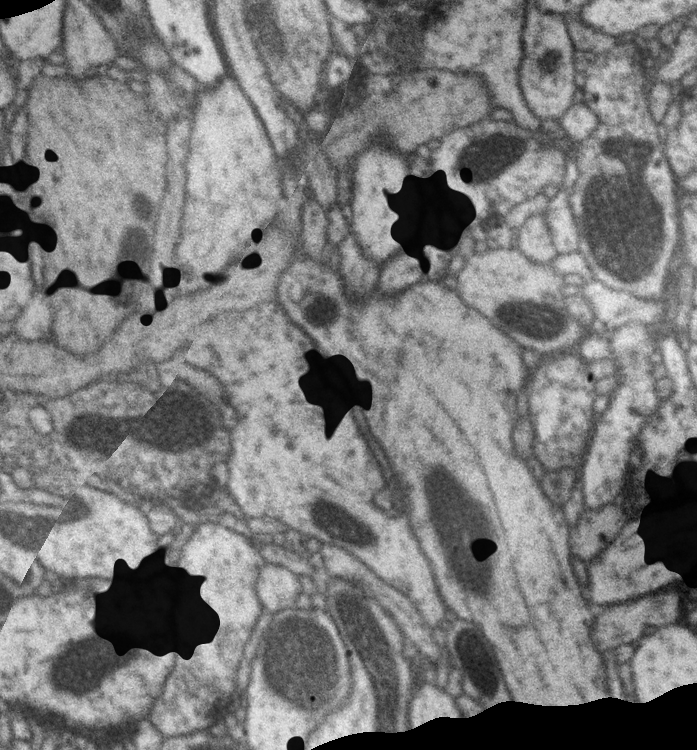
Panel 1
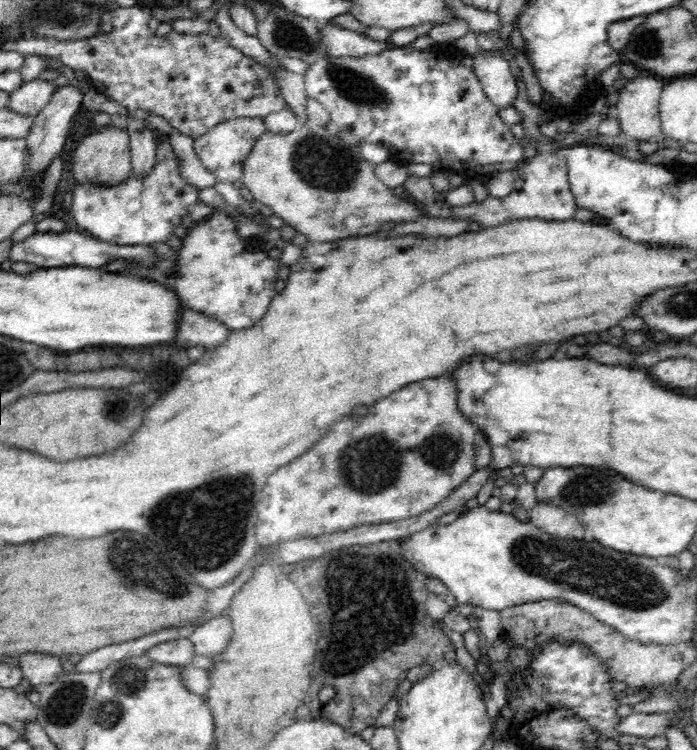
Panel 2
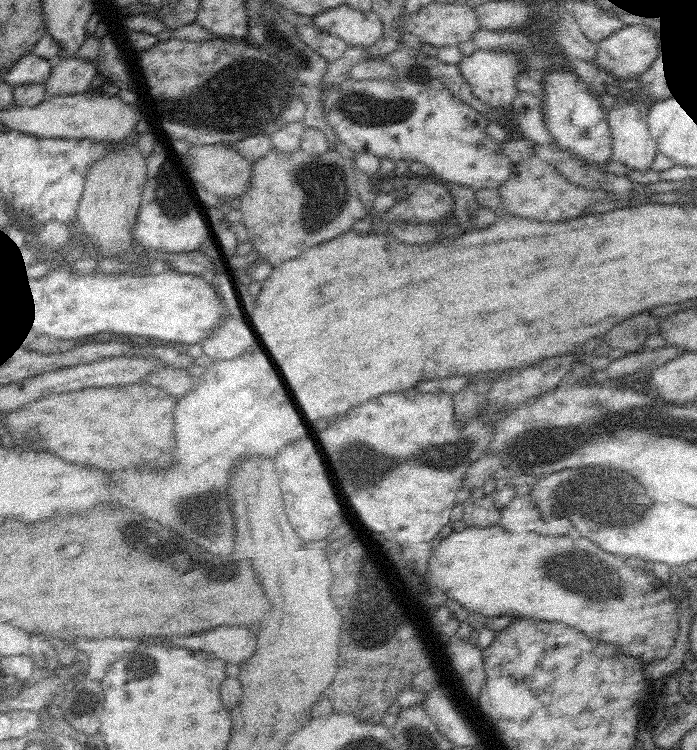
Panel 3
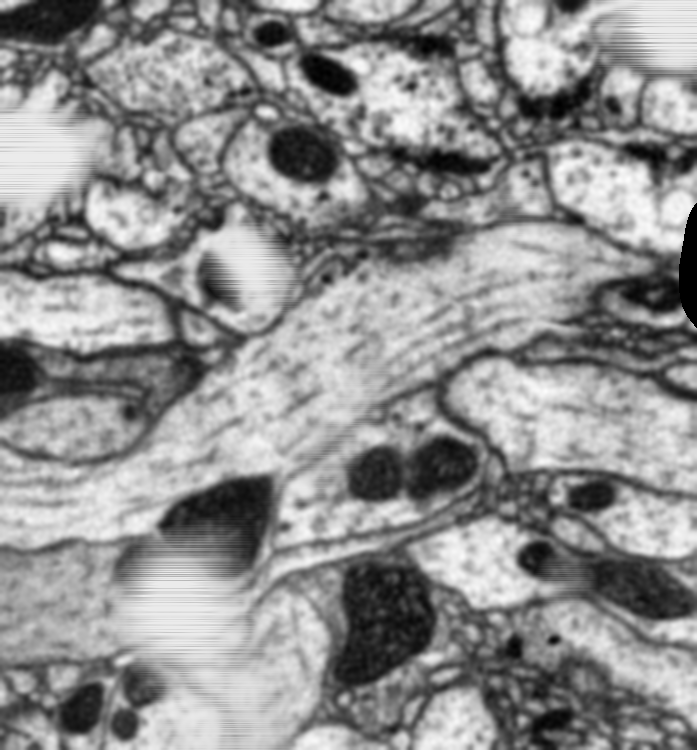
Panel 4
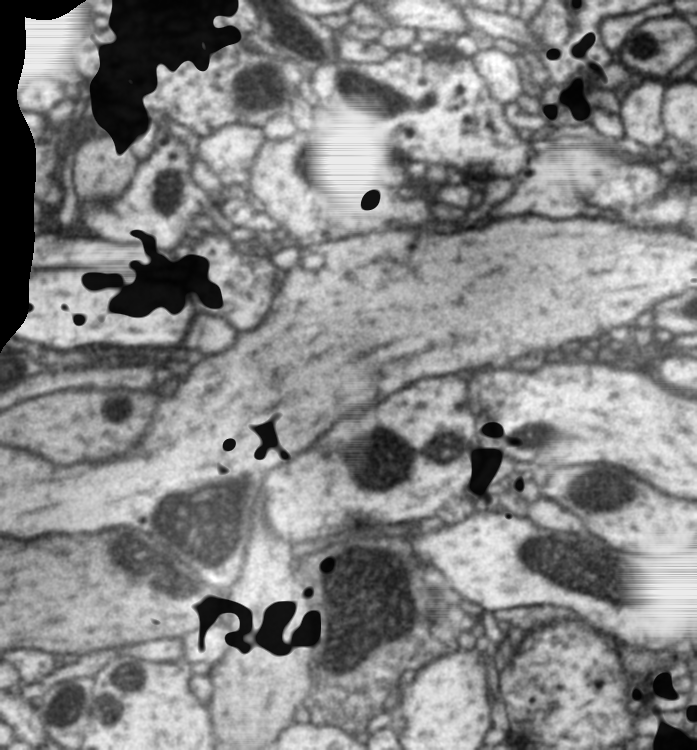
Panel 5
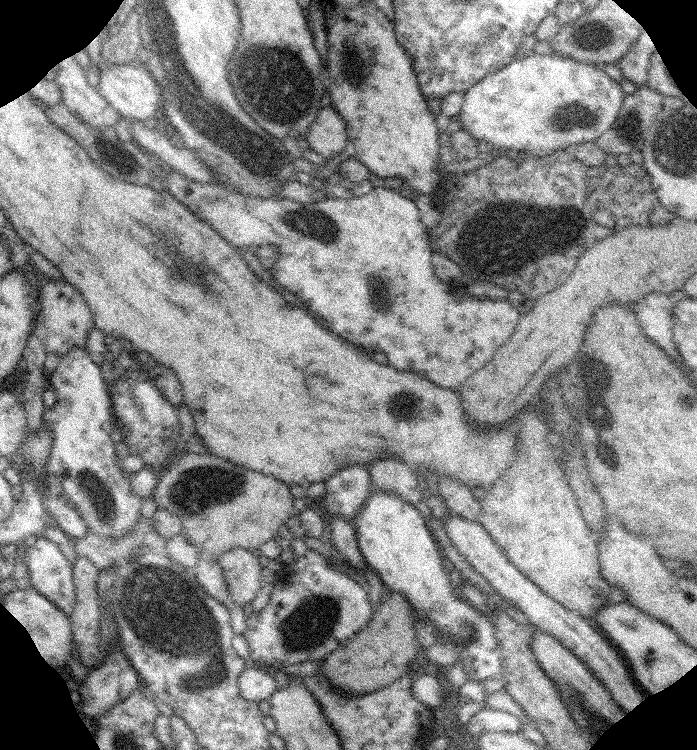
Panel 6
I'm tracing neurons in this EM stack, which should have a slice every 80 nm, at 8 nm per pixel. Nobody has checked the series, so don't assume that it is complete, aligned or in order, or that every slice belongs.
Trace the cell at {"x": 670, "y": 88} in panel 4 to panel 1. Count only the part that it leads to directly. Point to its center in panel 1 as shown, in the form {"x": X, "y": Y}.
{"x": 667, "y": 669}

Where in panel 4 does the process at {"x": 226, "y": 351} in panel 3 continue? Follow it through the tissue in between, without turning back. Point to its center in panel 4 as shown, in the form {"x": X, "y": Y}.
{"x": 198, "y": 331}

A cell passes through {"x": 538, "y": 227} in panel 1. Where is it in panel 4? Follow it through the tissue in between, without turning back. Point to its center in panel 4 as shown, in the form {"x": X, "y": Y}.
{"x": 201, "y": 141}

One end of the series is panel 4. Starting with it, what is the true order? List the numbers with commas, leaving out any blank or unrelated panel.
4, 2, 5, 3, 6, 1

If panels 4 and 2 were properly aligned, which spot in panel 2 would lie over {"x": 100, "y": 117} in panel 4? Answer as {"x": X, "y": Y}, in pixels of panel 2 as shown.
{"x": 116, "y": 122}

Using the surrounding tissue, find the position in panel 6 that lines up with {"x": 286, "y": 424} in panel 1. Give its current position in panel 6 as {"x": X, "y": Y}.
{"x": 386, "y": 289}

